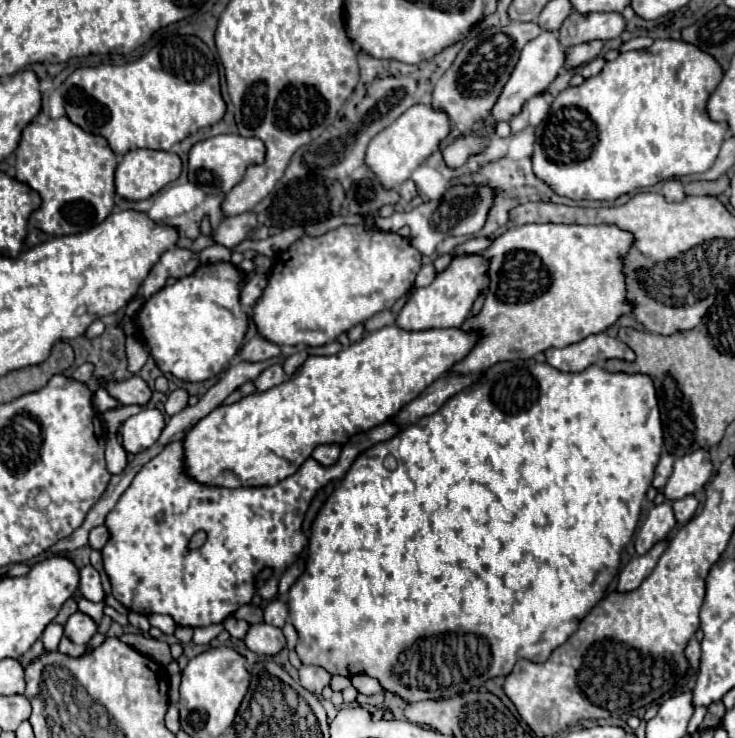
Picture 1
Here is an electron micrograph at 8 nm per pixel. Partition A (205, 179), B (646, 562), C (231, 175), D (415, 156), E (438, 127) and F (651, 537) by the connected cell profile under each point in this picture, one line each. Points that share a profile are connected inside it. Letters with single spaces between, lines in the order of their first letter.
A C
B
D E
F

